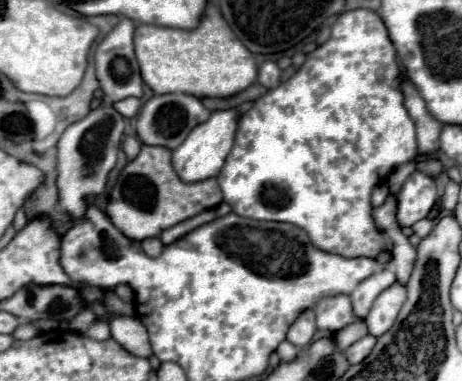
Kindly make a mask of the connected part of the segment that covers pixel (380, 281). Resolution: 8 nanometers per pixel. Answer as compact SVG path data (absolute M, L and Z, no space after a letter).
M385 268L381 272L375 272L373 276L361 280L357 284L357 288L351 292L351 304L353 304L353 314L357 318L365 318L371 310L373 300L377 298L377 294L381 294L381 290L385 290L387 286L391 286L395 282L395 274L393 270Z

